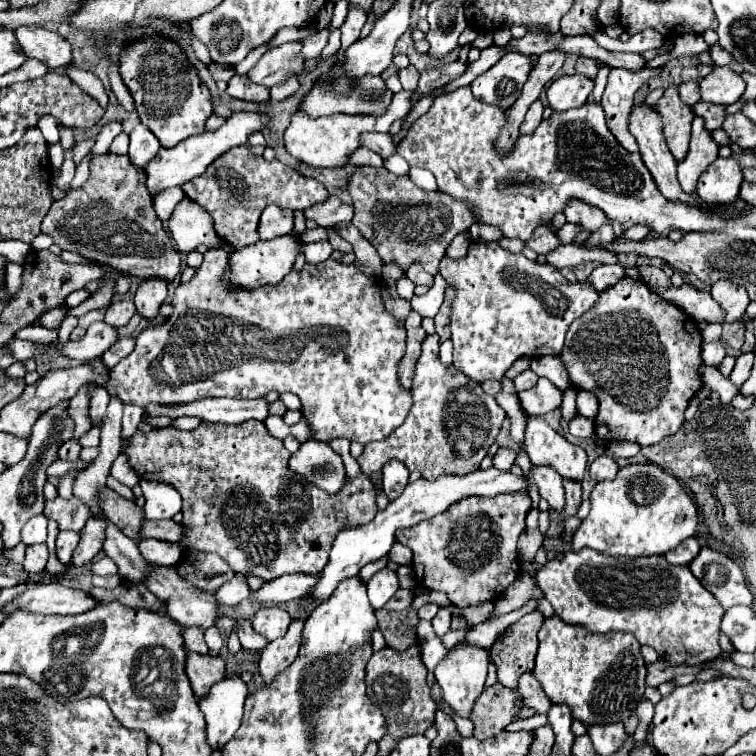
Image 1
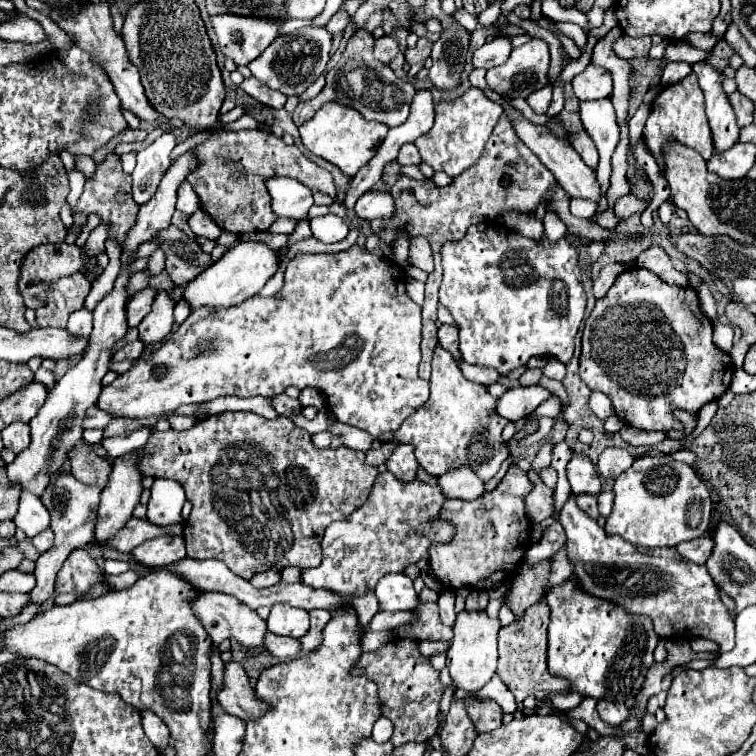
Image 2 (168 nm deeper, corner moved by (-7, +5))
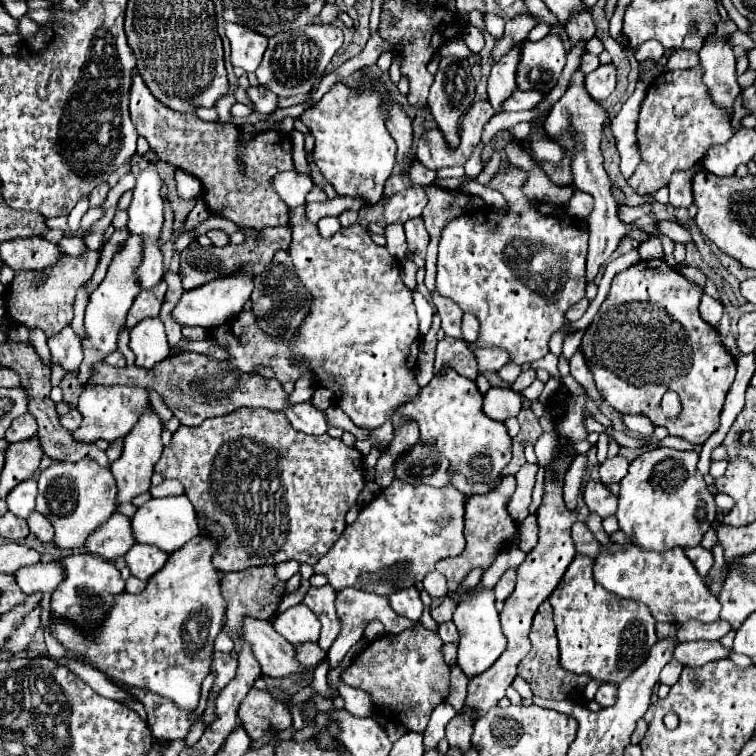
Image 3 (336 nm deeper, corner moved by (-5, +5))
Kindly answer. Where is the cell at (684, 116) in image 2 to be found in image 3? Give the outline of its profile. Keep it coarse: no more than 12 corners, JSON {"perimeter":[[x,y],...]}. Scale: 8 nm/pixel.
{"perimeter":[[703,68],[663,70],[641,104],[641,164],[655,194],[733,136]]}

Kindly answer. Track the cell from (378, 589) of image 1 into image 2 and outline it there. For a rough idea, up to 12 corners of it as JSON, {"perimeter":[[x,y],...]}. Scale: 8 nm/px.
{"perimeter":[[403,572],[385,574],[375,594],[381,610],[413,610],[417,594]]}

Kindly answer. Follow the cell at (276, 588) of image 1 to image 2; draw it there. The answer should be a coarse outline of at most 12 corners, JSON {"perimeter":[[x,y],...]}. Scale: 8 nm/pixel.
{"perimeter":[[379,474],[301,582],[341,596],[453,538],[441,488]]}

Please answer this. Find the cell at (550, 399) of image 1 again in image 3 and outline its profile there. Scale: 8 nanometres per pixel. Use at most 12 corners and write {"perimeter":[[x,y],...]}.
{"perimeter":[[489,388],[481,408],[491,420],[521,410],[521,394]]}

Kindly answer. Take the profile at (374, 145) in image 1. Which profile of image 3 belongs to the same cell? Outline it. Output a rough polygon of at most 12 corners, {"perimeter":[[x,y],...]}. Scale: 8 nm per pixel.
{"perimeter":[[413,164],[409,178],[411,184],[431,186],[437,172]]}

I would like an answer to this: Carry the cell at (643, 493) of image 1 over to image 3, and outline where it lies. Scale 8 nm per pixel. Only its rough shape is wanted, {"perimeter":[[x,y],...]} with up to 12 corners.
{"perimeter":[[655,448],[621,480],[643,550],[697,546],[717,506],[693,450]]}

